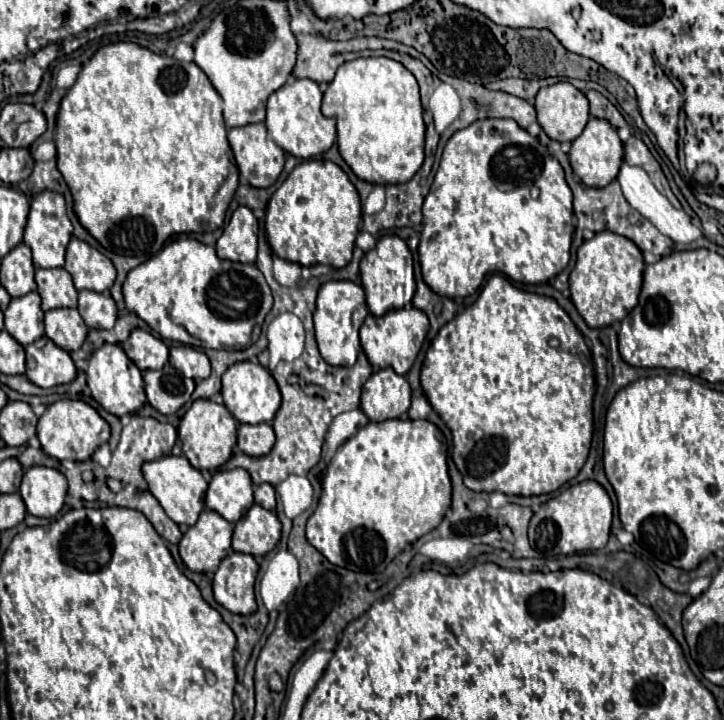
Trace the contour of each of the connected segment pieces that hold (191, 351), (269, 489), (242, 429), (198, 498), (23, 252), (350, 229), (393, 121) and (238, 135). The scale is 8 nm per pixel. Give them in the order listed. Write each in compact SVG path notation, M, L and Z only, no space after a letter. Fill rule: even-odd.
M173 346L169 350L169 362L187 378L201 380L209 378L211 364L203 350L197 350L193 346Z
M271 484L255 486L255 504L267 510L275 510L275 488Z
M241 424L239 426L239 448L249 456L265 456L275 444L275 432L271 424Z
M163 456L161 460L151 460L143 464L143 476L149 484L149 492L159 500L159 504L163 506L163 510L167 512L167 516L177 522L177 524L187 524L193 526L199 518L199 514L203 512L203 498L205 498L205 490L207 490L207 480L201 476L201 472L197 468L193 468L189 464L187 458L183 456Z
M25 244L15 246L1 260L1 284L13 298L25 296L27 292L37 290L33 272L35 272L35 266L31 260L31 250Z
M305 160L295 166L295 170L287 176L287 180L277 188L267 204L265 230L267 240L273 248L273 254L303 266L327 264L333 268L343 268L351 262L355 236L361 228L361 200L357 188L351 184L349 176L331 160Z
M357 58L339 66L323 94L321 112L337 120L337 146L357 178L401 184L423 164L425 122L415 76L389 58Z
M265 124L229 128L229 144L239 174L255 188L271 186L285 164L283 148L271 140Z

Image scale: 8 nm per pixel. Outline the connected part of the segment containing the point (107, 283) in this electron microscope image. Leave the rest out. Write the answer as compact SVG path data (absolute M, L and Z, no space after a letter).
M71 238L65 254L65 270L75 280L77 290L105 292L115 282L115 266L97 248L79 238Z

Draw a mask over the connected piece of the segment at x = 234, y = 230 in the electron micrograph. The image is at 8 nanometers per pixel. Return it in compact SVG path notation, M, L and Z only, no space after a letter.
M239 206L215 244L217 256L231 262L249 262L249 264L255 262L257 230L259 230L259 224L251 208Z

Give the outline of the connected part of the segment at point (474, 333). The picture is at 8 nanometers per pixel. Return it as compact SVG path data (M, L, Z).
M491 274L477 302L465 308L461 314L457 314L451 322L447 322L439 330L439 334L435 336L433 344L429 346L425 354L425 362L421 370L421 386L429 404L445 420L445 424L449 426L453 434L453 462L463 474L463 482L469 490L475 490L475 492L499 490L503 494L521 494L521 496L549 494L561 488L571 478L575 478L587 460L587 454L591 448L591 436L593 436L593 396L595 396L595 370L593 370L591 350L587 348L583 334L577 330L569 314L553 298L525 292L513 286L503 274Z

